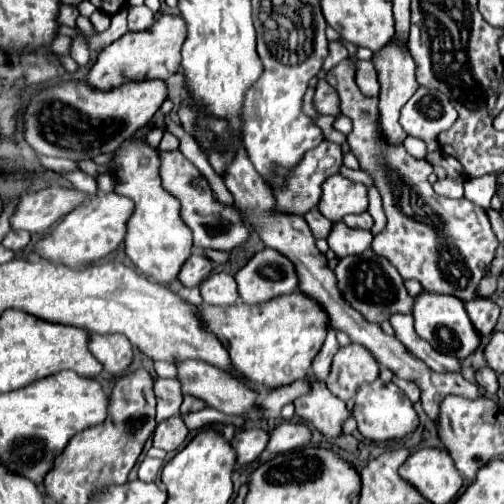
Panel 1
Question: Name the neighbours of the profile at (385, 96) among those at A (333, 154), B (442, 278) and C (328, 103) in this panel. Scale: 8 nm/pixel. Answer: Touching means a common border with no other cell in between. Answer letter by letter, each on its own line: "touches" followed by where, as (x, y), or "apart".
A: apart
B: touches (379, 127)
C: apart

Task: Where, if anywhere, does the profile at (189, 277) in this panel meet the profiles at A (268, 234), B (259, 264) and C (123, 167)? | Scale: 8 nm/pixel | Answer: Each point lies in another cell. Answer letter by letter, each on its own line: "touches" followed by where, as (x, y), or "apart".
A: apart
B: apart
C: touches (183, 264)

